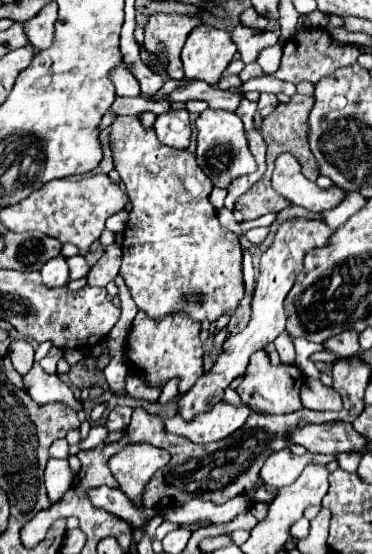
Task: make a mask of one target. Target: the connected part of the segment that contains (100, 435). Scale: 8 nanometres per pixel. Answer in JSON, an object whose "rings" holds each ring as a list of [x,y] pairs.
{"rings":[[[103,423],[93,425],[89,435],[87,435],[87,439],[81,443],[81,449],[91,449],[91,447],[97,447],[97,445],[103,445],[107,435],[109,435],[109,429]]]}

